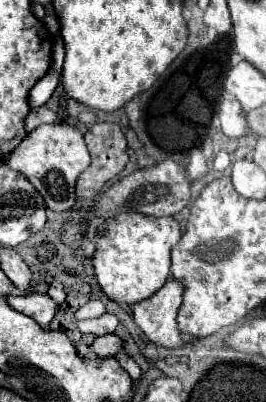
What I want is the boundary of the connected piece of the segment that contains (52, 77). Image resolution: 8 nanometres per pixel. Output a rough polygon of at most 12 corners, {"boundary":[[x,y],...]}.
{"boundary":[[56,39],[50,71],[30,91],[30,107],[42,107],[58,85],[64,41]]}

